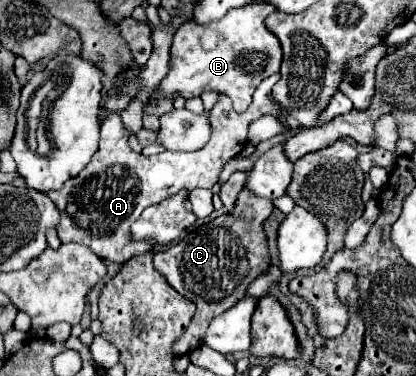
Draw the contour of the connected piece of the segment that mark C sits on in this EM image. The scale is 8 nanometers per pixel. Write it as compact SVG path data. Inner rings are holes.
M245 184L243 192L239 194L237 206L231 214L217 216L215 220L189 232L175 246L169 246L167 250L157 252L153 256L153 266L169 282L169 286L173 286L179 294L183 294L185 298L197 304L197 312L189 328L173 344L175 356L183 356L199 348L203 344L203 336L205 336L205 328L209 326L209 320L213 320L215 316L237 304L245 296L247 286L259 274L269 270L271 258L267 252L263 222L271 212L273 212L273 202L259 196L251 196Z

